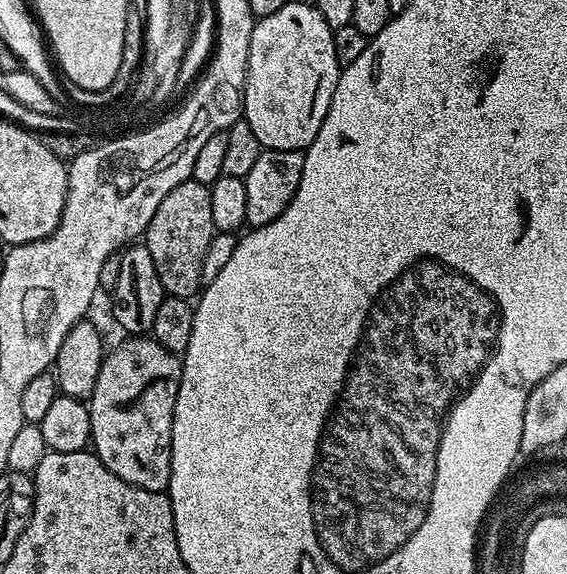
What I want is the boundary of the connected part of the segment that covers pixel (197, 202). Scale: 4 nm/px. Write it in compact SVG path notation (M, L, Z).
M189 178L177 185L177 189L173 189L173 193L161 201L161 205L157 205L157 213L153 213L153 221L149 221L145 232L145 242L153 256L153 265L157 265L157 277L161 277L161 285L167 295L190 300L200 294L204 286L201 265L205 265L209 241L216 233L208 184Z

